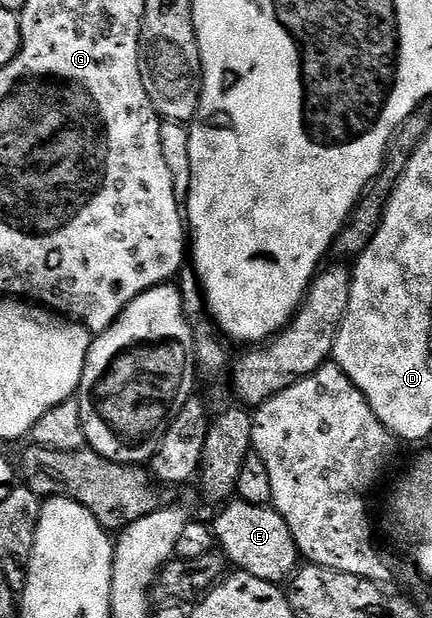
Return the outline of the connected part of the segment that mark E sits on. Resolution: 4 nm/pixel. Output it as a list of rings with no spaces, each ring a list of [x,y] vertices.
[[[235,498],[224,503],[223,508],[215,516],[213,531],[218,547],[235,563],[240,572],[253,574],[253,578],[261,578],[270,584],[282,585],[290,581],[301,564],[299,547],[285,526],[285,518],[266,504],[250,504]]]

